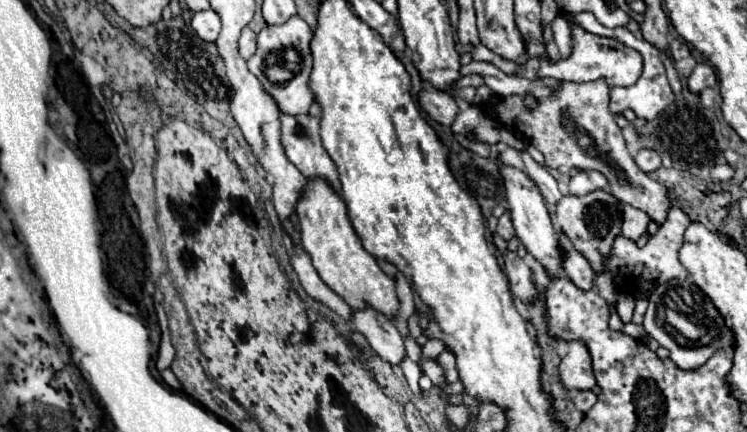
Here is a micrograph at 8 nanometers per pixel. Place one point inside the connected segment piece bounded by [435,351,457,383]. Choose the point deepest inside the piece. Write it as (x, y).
(446, 359)

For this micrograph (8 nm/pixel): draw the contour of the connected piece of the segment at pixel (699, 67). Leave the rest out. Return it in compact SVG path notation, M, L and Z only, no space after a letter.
M697 63L693 73L687 79L687 85L689 85L691 93L699 93L705 87L713 87L715 83L717 83L717 75L715 75L713 67L707 65L707 63Z

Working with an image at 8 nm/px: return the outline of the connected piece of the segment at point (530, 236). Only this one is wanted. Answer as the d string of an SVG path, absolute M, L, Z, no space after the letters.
M499 161L499 173L503 177L503 189L505 189L505 199L507 199L507 209L517 233L517 239L525 245L525 249L541 261L541 265L545 267L547 275L557 277L561 271L561 263L563 263L563 251L559 251L559 233L553 229L547 205L543 195L539 193L537 185L527 177L527 173L523 173L521 169L509 167L505 163Z

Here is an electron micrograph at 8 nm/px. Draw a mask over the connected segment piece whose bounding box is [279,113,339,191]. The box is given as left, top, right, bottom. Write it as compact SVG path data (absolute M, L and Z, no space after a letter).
M279 113L281 119L281 145L287 159L305 175L305 177L321 177L331 183L335 191L339 191L339 179L335 179L335 163L327 151L323 151L319 139L319 117L309 113L305 115L285 115Z

